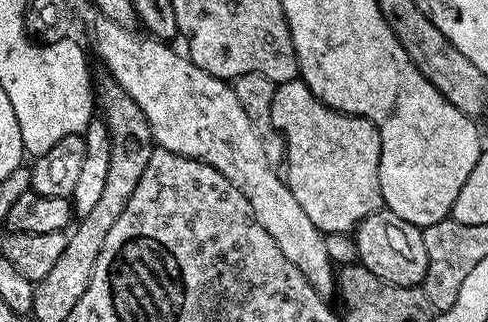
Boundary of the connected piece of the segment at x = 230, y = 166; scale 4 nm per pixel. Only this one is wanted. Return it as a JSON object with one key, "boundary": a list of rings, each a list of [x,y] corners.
{"boundary":[[[103,17],[95,18],[94,45],[98,49],[98,55],[106,62],[106,67],[111,78],[117,81],[122,89],[144,109],[144,117],[154,134],[155,144],[163,151],[180,153],[193,159],[203,159],[212,169],[224,173],[240,193],[252,205],[252,213],[264,229],[268,229],[268,237],[276,241],[280,253],[288,257],[308,277],[308,285],[316,289],[323,297],[330,297],[336,291],[336,264],[328,257],[328,249],[324,246],[324,233],[316,225],[312,225],[308,213],[304,213],[300,201],[292,197],[292,189],[286,184],[285,178],[276,172],[275,164],[268,161],[264,153],[264,145],[252,125],[248,121],[248,113],[236,101],[236,93],[233,86],[225,79],[212,77],[212,73],[204,73],[181,50],[173,51],[169,42],[151,37],[138,29],[131,29],[124,25],[118,25],[116,21]]]}

